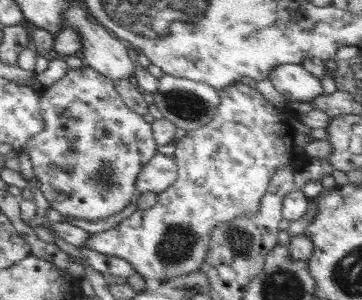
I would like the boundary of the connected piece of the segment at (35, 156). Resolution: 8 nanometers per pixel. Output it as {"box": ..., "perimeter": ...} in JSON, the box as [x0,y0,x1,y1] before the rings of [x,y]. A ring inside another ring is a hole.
{"box":[25,65,160,221],"perimeter":[[[89,65],[71,69],[62,80],[42,90],[41,111],[46,119],[46,129],[32,137],[25,150],[31,157],[35,176],[49,204],[65,217],[93,221],[110,218],[130,206],[139,190],[138,179],[146,165],[159,153],[160,144],[154,124],[128,108],[114,86],[114,79]]]}

